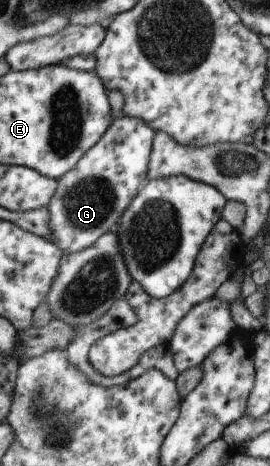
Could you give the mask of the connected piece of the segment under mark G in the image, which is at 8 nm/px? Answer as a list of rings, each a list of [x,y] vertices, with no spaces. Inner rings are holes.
[[[125,116],[117,118],[101,139],[87,151],[77,165],[57,180],[57,189],[47,205],[48,229],[52,242],[63,254],[72,254],[91,247],[97,239],[111,231],[129,207],[137,192],[148,182],[147,170],[155,131],[142,119]]]

